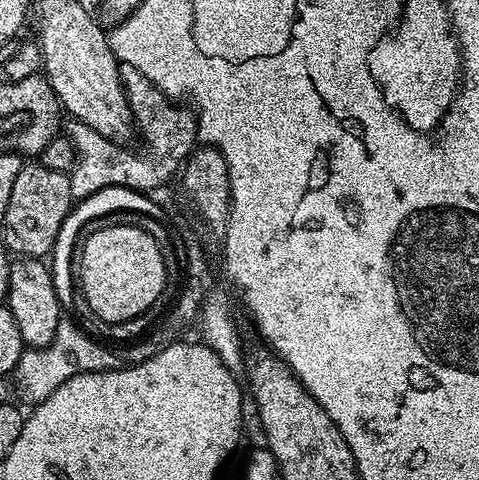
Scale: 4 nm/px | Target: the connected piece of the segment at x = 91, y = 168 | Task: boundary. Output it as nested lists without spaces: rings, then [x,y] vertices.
[[[121,64],[120,77],[138,136],[144,139],[144,149],[135,152],[128,148],[132,146],[117,146],[102,134],[90,130],[90,126],[80,120],[72,120],[69,128],[67,125],[66,135],[76,148],[77,162],[70,173],[73,201],[84,200],[106,187],[126,187],[136,192],[155,193],[155,188],[162,187],[172,175],[175,177],[181,171],[182,165],[197,147],[196,113],[191,107],[158,90],[158,86],[135,66]]]

